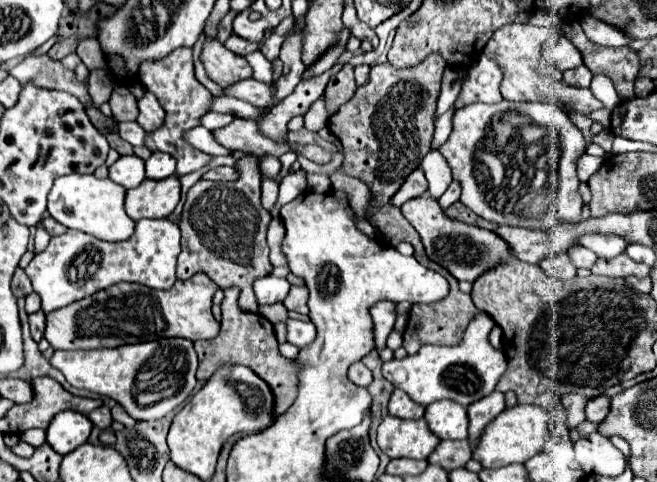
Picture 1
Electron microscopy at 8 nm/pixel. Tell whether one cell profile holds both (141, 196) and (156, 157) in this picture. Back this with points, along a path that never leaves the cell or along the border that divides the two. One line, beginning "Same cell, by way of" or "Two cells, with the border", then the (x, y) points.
Two cells, with the border (146, 179), (157, 181), (164, 180), (165, 178), (169, 178), (169, 176), (176, 175)

